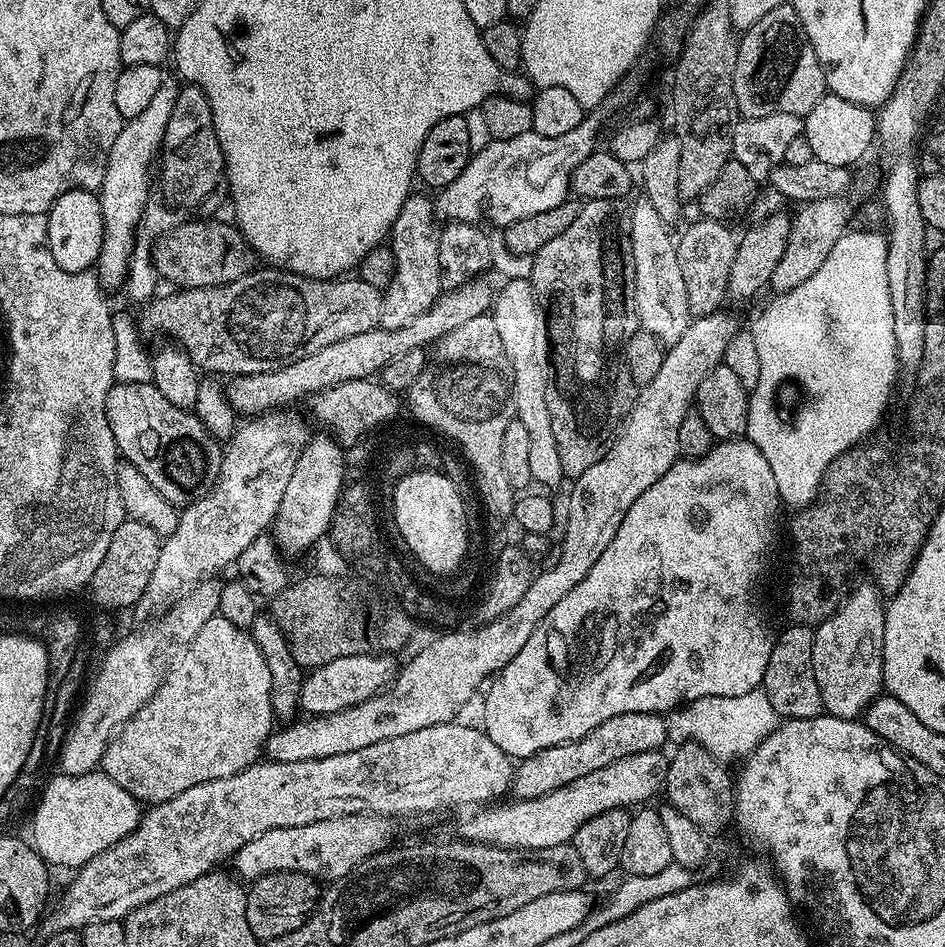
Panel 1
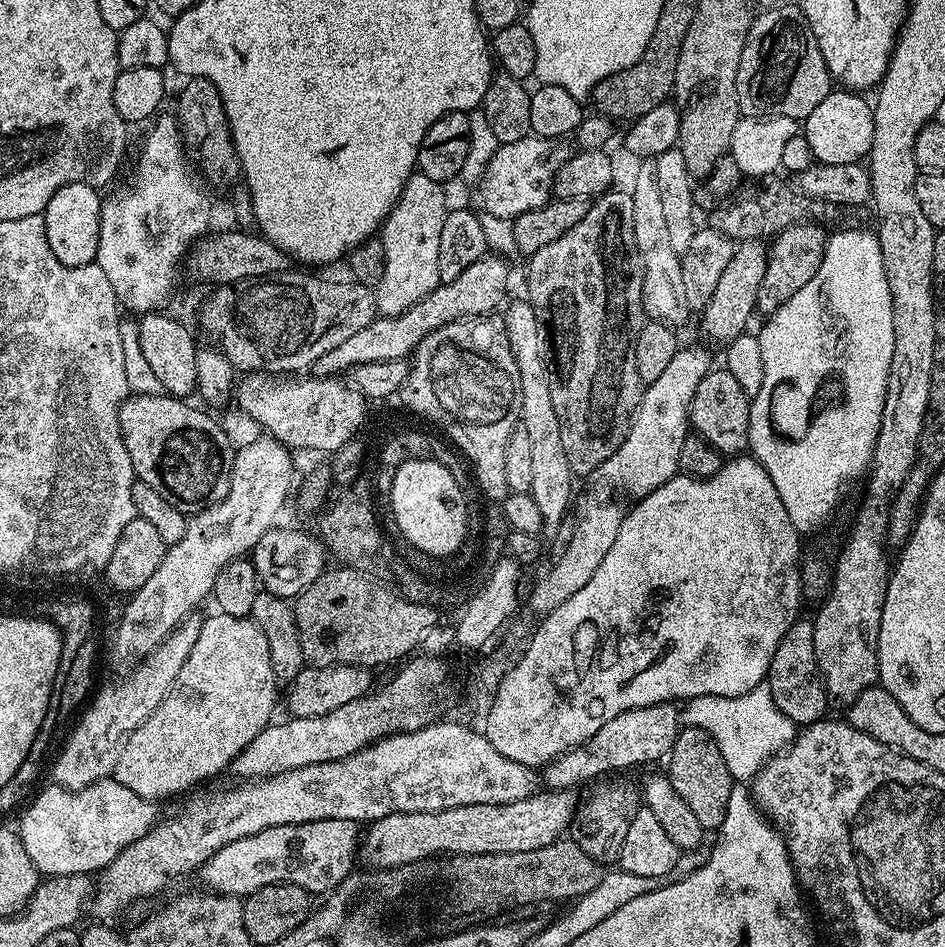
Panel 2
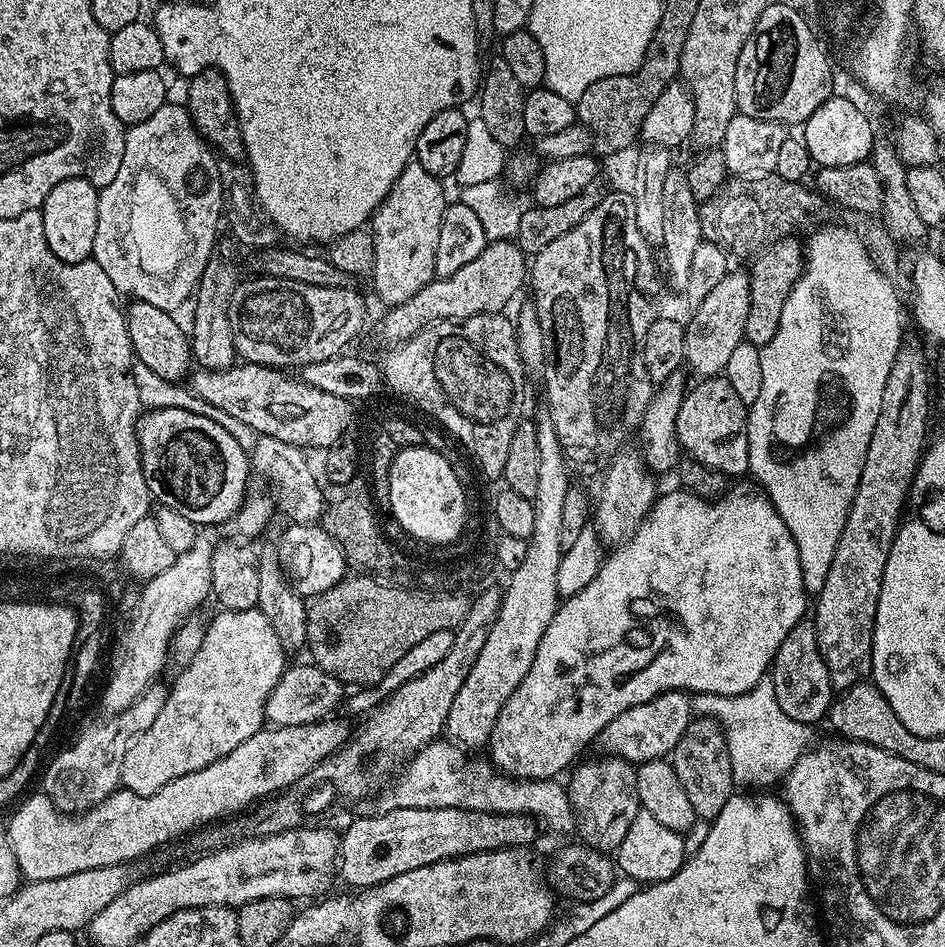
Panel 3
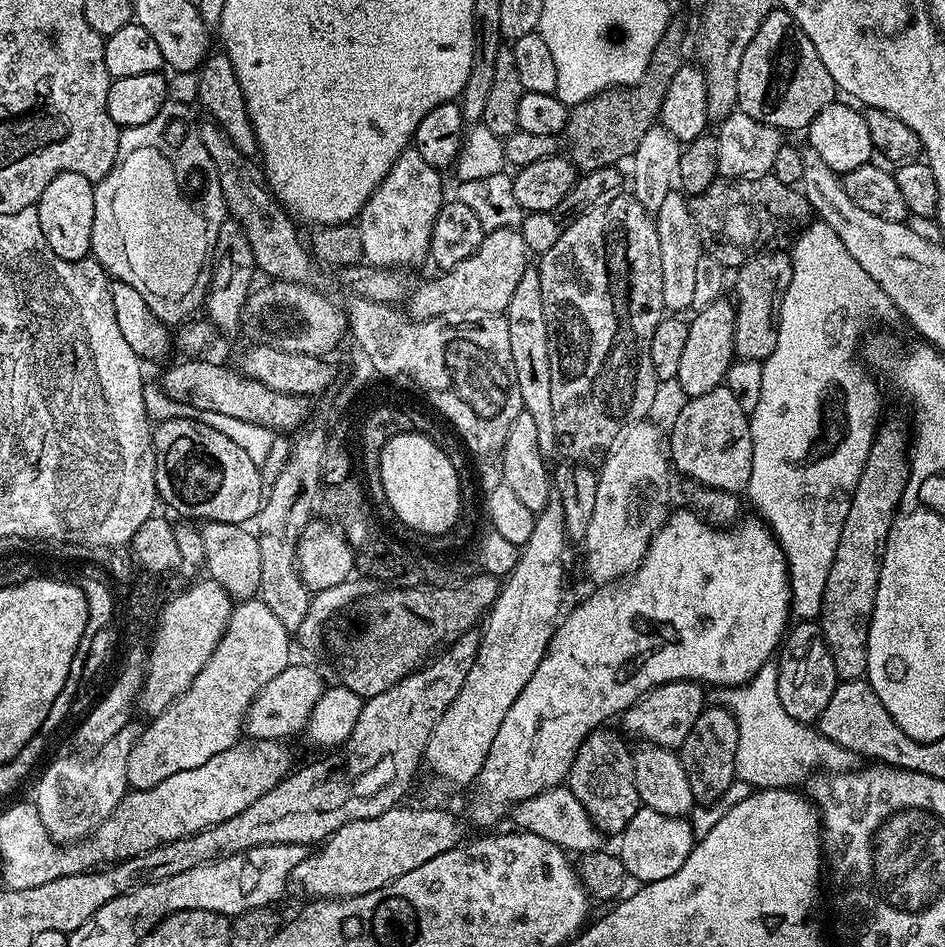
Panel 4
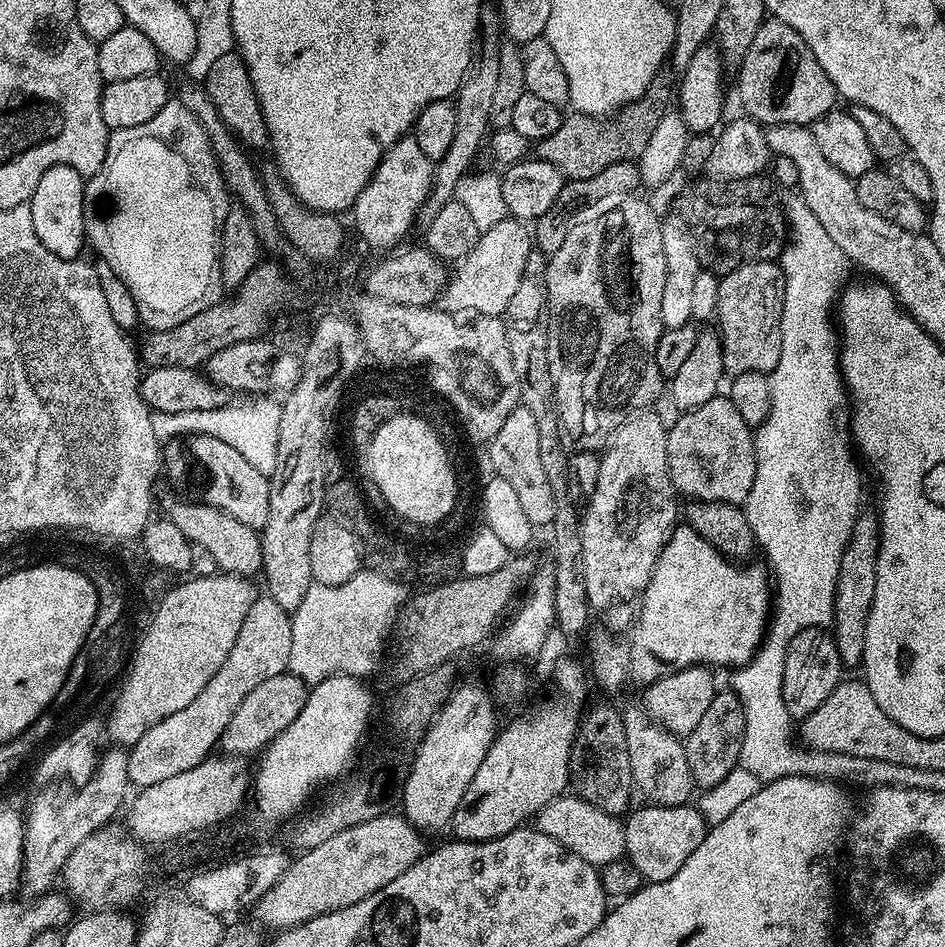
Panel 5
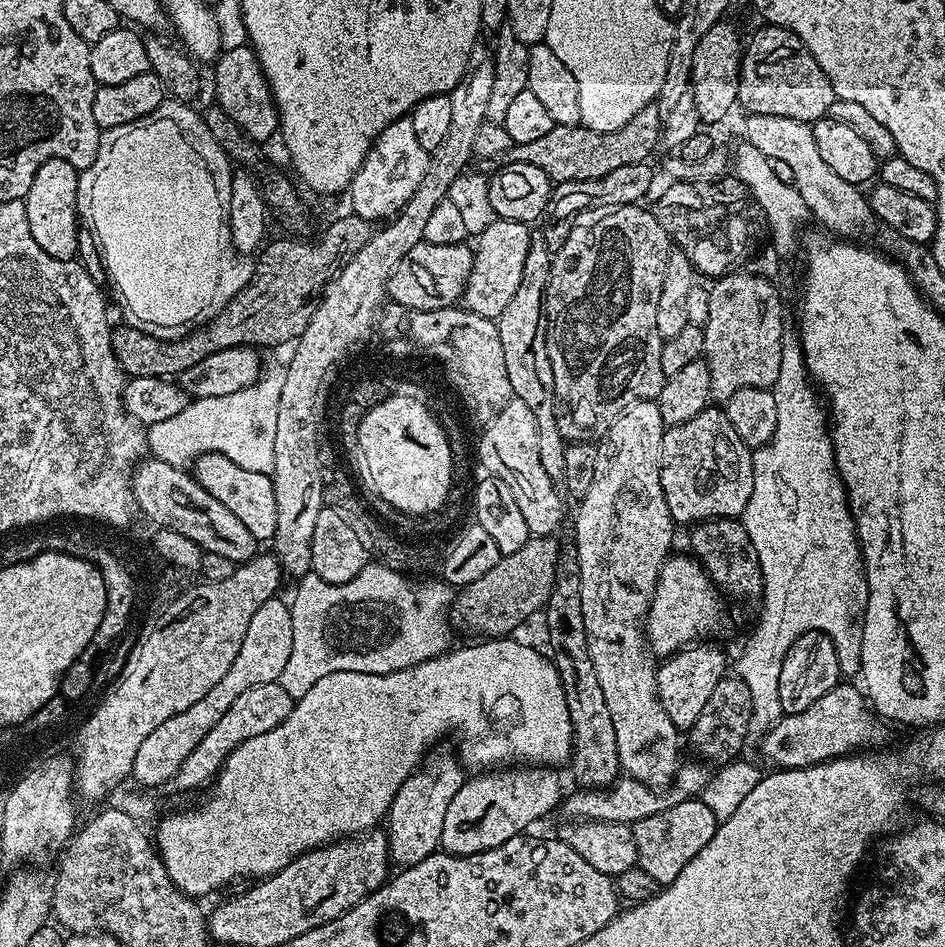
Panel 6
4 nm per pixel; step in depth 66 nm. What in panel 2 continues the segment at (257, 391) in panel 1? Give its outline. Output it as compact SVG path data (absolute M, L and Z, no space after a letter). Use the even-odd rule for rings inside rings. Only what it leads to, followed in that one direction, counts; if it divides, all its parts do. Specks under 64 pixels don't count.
M485 254L472 266L467 266L452 282L439 284L434 291L426 294L426 298L422 298L422 302L410 306L407 312L371 320L351 338L346 338L342 346L334 346L330 354L322 354L322 358L318 358L314 365L315 375L336 378L362 363L390 362L411 357L426 334L434 334L434 330L455 320L495 313L499 309L496 307L505 303L504 295L508 292L507 262L503 255Z

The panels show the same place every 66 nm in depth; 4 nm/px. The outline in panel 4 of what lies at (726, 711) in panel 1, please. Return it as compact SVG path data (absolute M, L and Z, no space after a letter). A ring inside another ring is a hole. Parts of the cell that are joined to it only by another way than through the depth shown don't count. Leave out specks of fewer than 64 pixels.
M775 663L764 664L745 684L720 688L717 693L715 703L727 708L738 726L736 775L753 789L792 788L803 785L817 770L835 774L854 772L861 767L862 758L857 752L830 742L815 727L790 718L790 714L782 710L782 702L778 702L778 670Z

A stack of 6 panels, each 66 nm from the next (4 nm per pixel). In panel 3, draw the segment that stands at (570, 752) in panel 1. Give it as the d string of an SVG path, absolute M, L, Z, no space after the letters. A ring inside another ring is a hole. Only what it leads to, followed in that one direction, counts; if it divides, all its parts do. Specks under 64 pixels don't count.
M667 692L661 696L650 698L650 702L630 706L630 710L622 710L614 722L610 722L601 730L598 737L599 751L609 756L616 756L629 763L639 766L647 760L662 760L671 757L674 746L678 746L678 738L686 734L686 726L694 719L692 711L692 696L687 692Z

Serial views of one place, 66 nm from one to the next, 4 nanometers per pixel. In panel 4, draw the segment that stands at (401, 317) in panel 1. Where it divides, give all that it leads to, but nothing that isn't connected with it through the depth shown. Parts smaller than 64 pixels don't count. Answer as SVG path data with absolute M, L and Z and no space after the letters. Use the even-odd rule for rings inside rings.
M414 146L404 149L358 217L363 259L367 263L379 268L412 270L415 264L429 259L432 227L446 201L440 176Z

